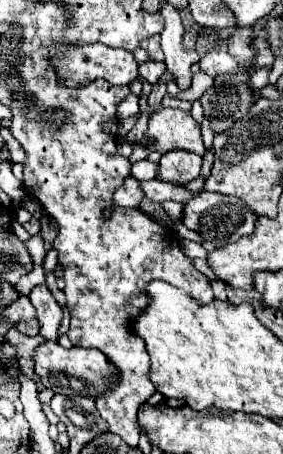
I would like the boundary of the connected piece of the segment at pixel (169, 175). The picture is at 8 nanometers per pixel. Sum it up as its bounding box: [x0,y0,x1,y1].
[157,151,203,185]

